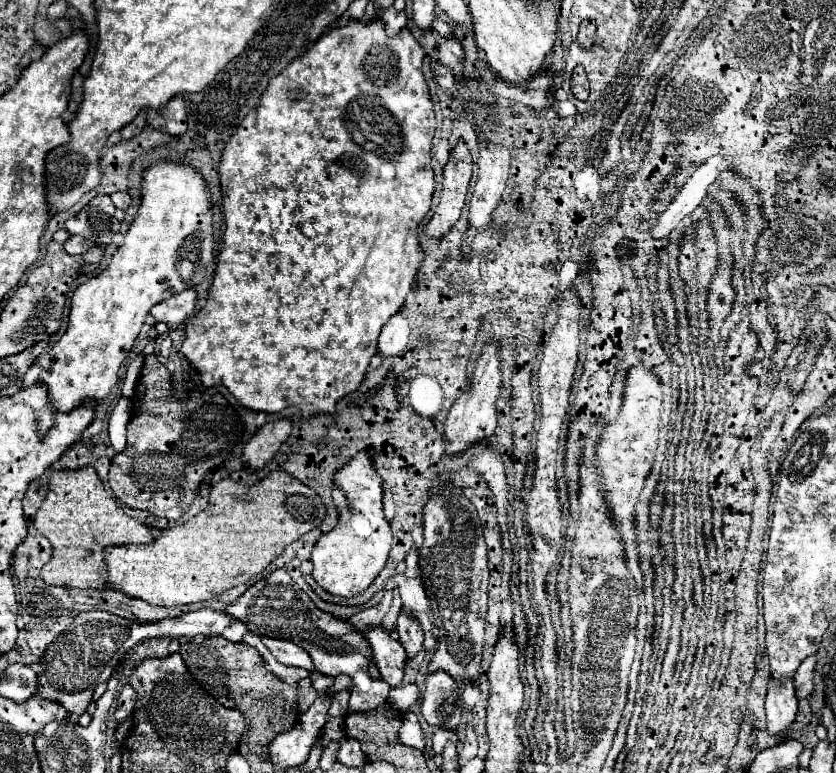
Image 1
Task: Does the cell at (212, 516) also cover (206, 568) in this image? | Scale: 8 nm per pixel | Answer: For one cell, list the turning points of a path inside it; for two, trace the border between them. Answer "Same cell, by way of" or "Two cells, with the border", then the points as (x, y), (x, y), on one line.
Same cell, by way of (213, 545)

